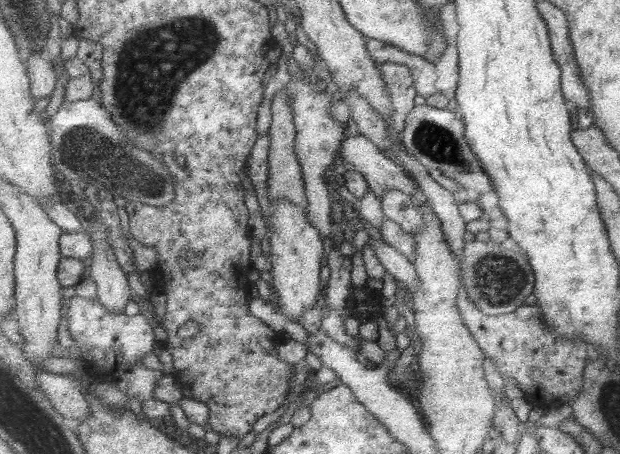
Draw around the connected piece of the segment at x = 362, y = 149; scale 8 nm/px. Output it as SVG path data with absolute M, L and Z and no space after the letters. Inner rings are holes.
M351 131L342 144L342 150L339 150L339 161L364 176L368 182L369 188L373 194L382 202L385 194L389 190L400 190L412 196L420 196L422 190L421 185L417 182L406 168L400 167L392 158L388 157L374 142L360 135L355 131Z

